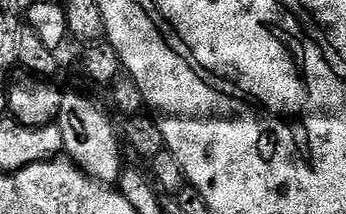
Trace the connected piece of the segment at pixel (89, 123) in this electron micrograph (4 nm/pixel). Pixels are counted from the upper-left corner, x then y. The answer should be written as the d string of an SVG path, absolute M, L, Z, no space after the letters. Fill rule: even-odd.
M69 89L62 96L62 112L58 125L64 141L64 154L78 169L90 175L95 182L119 183L122 169L120 163L122 138L118 133L118 126L112 123L111 116L94 99Z

